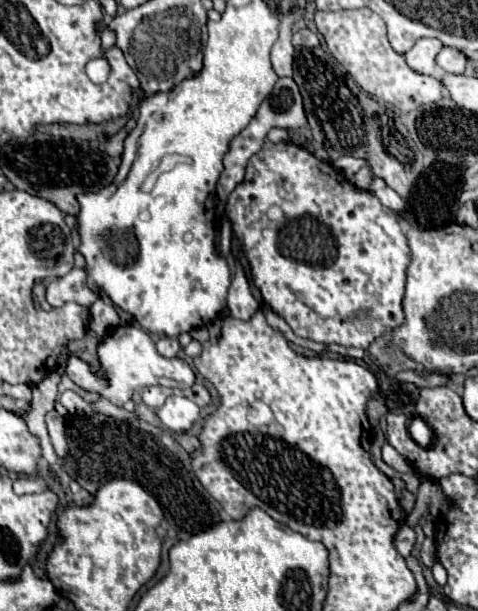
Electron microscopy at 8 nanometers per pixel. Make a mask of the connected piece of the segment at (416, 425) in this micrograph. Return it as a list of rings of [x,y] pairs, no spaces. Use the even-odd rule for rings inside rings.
[[[414,417],[410,422],[408,427],[408,431],[421,447],[428,447],[432,441],[432,431],[430,431],[430,427],[420,419],[420,417]]]

